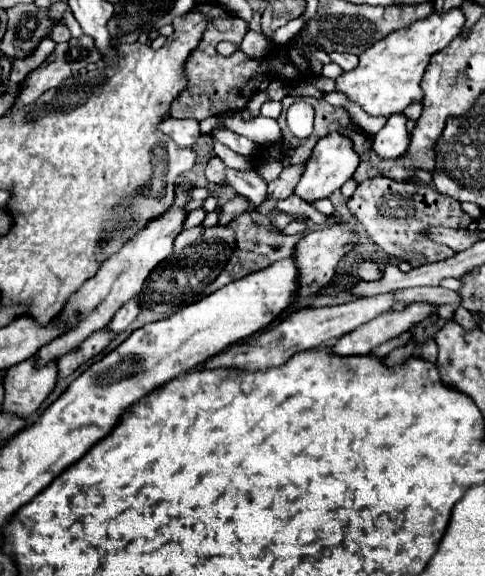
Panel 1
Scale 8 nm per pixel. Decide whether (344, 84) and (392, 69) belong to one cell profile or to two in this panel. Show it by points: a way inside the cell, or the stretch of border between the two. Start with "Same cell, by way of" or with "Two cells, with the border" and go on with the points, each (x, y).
Same cell, by way of (368, 73)

